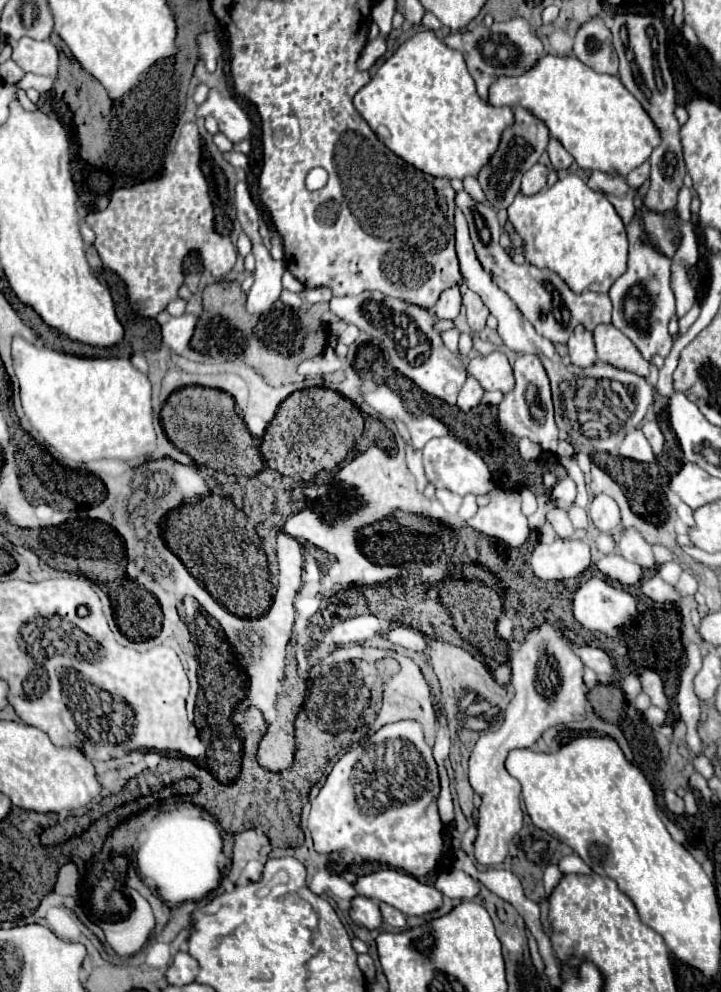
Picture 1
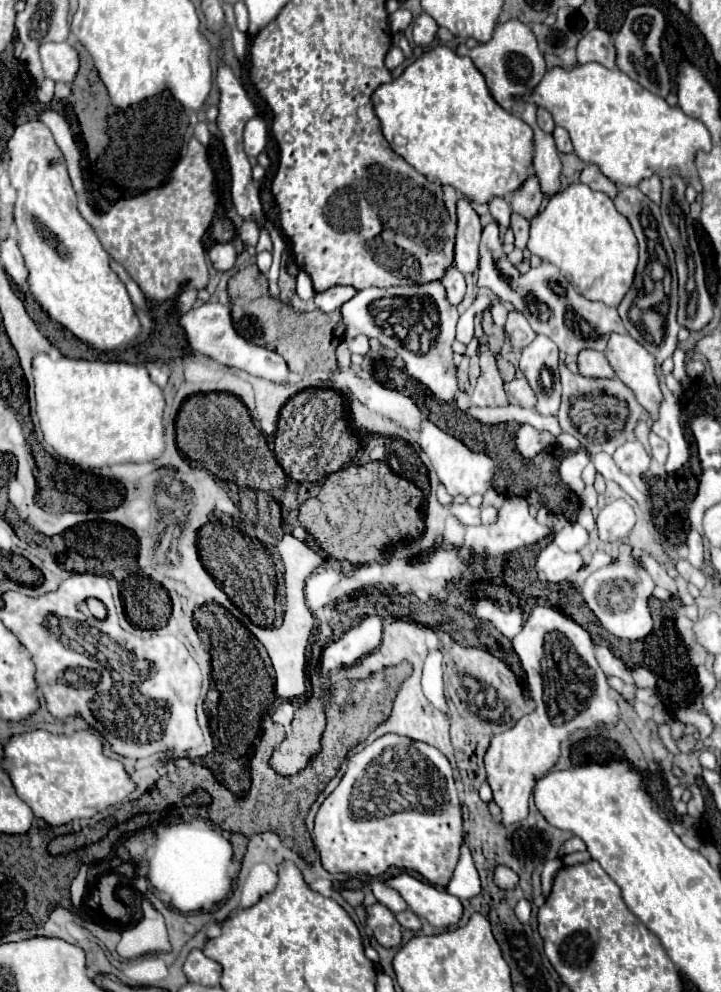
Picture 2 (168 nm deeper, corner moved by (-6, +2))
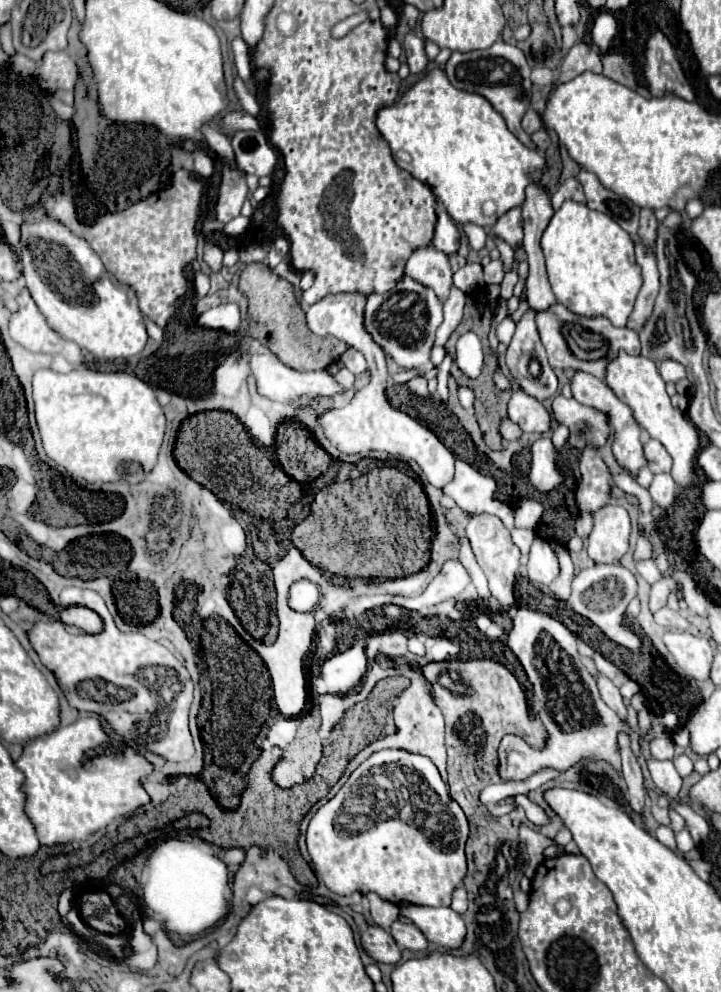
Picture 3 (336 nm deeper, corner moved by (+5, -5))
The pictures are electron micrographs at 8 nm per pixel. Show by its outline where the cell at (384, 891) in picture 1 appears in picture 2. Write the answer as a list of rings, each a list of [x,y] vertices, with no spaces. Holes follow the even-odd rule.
[[[399,873],[387,879],[385,885],[395,889],[407,901],[413,913],[427,919],[435,927],[449,927],[461,919],[461,901],[449,895],[445,889],[437,889],[409,873]]]

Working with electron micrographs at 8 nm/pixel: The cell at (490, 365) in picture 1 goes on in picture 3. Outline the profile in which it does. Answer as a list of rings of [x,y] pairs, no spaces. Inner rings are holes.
[[[514,384],[512,398],[508,402],[508,416],[524,432],[544,434],[550,430],[550,424],[552,424],[552,416],[542,406],[542,402],[538,402],[536,398],[522,392],[522,388],[518,384]]]

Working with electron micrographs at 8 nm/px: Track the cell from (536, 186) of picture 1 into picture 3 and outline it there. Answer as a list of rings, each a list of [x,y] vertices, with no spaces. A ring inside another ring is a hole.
[[[514,208],[510,212],[506,212],[504,216],[498,218],[498,222],[494,224],[492,232],[502,238],[506,244],[510,244],[512,250],[522,248],[522,210]]]

